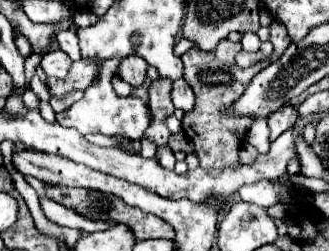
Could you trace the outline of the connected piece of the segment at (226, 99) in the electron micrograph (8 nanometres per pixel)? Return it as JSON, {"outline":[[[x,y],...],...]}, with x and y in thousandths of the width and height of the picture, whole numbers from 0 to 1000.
{"outline":[[[833,80],[818,112],[821,163],[833,187],[830,219],[818,235],[757,267],[757,275],[726,275],[714,259],[714,219],[726,211],[726,179],[714,179],[690,155],[678,155],[660,179],[653,211],[617,211],[587,187],[550,227],[556,259],[562,259],[556,307],[593,371],[593,426],[581,442],[568,442],[556,466],[556,522],[562,522],[568,554],[593,578],[593,618],[605,625],[617,673],[684,673],[684,665],[726,665],[733,657],[720,641],[726,602],[733,602],[739,562],[745,562],[775,474],[745,466],[745,458],[739,466],[702,458],[696,418],[708,418],[739,378],[739,363],[751,355],[751,339],[775,307],[775,291],[787,291],[793,275],[805,275],[812,259],[842,243],[888,171],[857,92]]]}

